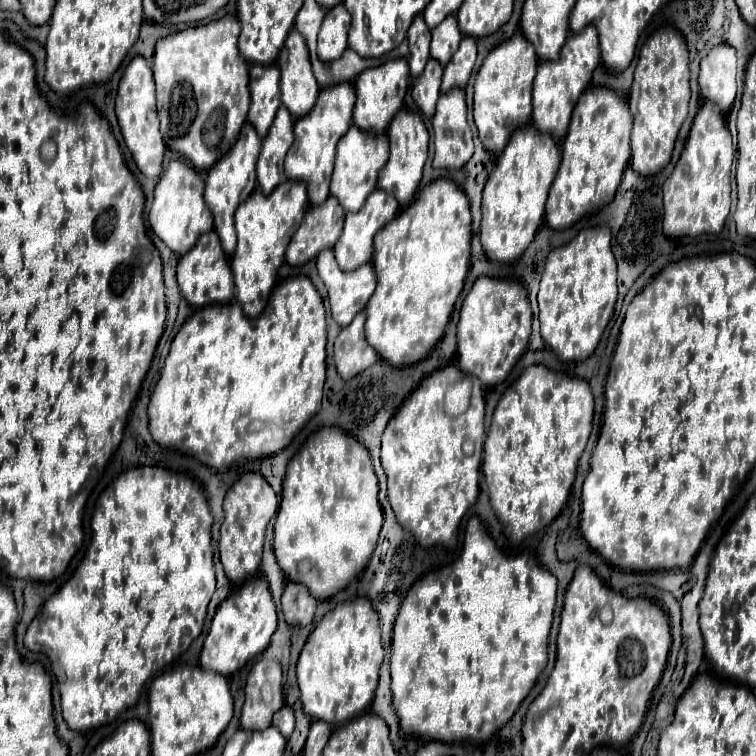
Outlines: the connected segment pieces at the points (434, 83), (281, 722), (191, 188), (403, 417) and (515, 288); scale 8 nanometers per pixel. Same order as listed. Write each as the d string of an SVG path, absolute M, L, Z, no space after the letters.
M430 58L424 72L412 82L412 98L416 106L422 110L422 114L426 114L428 118L434 116L436 100L440 96L440 80L442 80L442 64Z
M284 704L284 708L280 708L280 712L276 712L272 724L282 732L282 736L288 738L294 730L294 710Z
M172 160L168 164L168 168L162 172L160 182L156 186L154 202L148 212L150 226L152 226L154 234L172 252L176 252L180 256L186 254L196 244L198 236L212 230L212 214L210 214L208 206L204 204L202 194L204 194L204 178L194 168L190 168L186 162L180 162L180 160Z
M454 364L432 372L404 400L382 436L382 466L388 474L388 500L398 522L408 528L422 546L442 544L452 548L456 544L454 536L458 524L480 492L480 462L486 434L484 390L478 380L474 380L468 412L454 418L454 426L444 426L444 388L462 378L464 374Z
M490 276L476 278L462 302L458 322L458 368L476 376L484 386L500 384L516 360L524 354L532 328L532 308L528 292L520 282Z

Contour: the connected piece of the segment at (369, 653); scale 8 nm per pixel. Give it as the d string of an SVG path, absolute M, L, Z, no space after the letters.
M364 598L338 604L332 612L328 612L318 622L318 626L308 636L300 652L300 660L296 666L296 680L302 692L304 712L312 716L312 720L324 720L332 726L344 724L360 716L362 712L366 712L370 708L370 702L378 686L378 668L382 658L384 658L384 650L380 642L380 616L376 616L376 610L372 608L372 604L368 604L368 600Z

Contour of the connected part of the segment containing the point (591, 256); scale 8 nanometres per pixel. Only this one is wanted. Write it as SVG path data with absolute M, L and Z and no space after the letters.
M608 226L584 228L568 244L554 248L546 258L538 292L540 332L562 362L588 358L614 314L618 286L610 240Z

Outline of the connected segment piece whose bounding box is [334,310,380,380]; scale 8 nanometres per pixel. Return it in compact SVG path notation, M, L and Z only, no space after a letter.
M362 310L360 314L356 314L356 318L352 320L350 326L342 328L342 332L338 334L338 338L334 342L336 368L344 380L366 370L380 358L366 340L364 322L366 322L366 312Z

